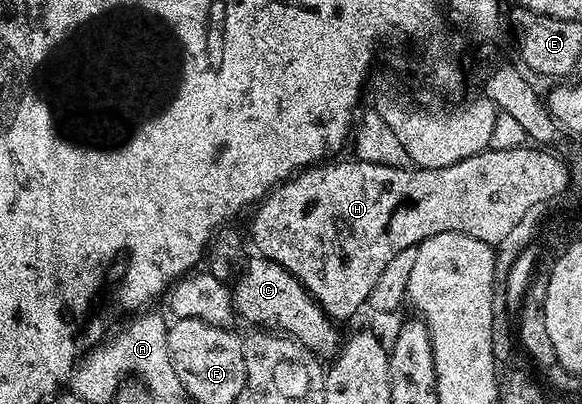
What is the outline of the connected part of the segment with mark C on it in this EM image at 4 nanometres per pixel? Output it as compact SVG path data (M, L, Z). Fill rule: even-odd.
M252 256L247 259L246 265L235 279L234 285L231 287L232 305L235 313L240 314L251 325L256 328L267 328L272 332L287 334L290 338L296 338L306 347L311 354L317 356L332 356L339 351L342 345L342 334L336 331L337 323L329 318L322 307L310 296L310 292L302 285L299 280L290 272L286 272L286 268L282 268L282 264L271 262L268 258Z

